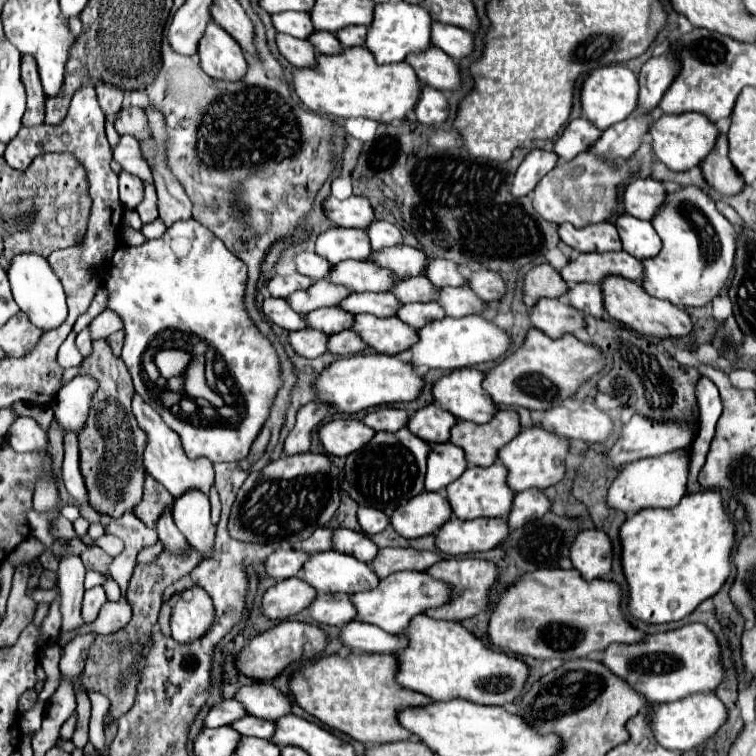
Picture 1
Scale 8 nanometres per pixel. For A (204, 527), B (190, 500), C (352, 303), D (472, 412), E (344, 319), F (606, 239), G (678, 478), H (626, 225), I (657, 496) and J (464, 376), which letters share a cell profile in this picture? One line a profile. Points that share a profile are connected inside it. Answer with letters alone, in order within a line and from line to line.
A B
C
D J
E
F
G I
H

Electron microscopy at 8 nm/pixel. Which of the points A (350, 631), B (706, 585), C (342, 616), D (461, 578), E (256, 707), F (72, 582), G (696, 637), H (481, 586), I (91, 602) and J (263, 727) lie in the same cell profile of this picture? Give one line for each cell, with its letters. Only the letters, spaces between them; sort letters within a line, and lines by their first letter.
A
B
C
D H
E
F
G
I
J

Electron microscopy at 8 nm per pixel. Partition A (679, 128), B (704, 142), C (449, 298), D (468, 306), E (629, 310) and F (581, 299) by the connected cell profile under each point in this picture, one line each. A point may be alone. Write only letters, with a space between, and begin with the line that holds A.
A B
C D
E
F

